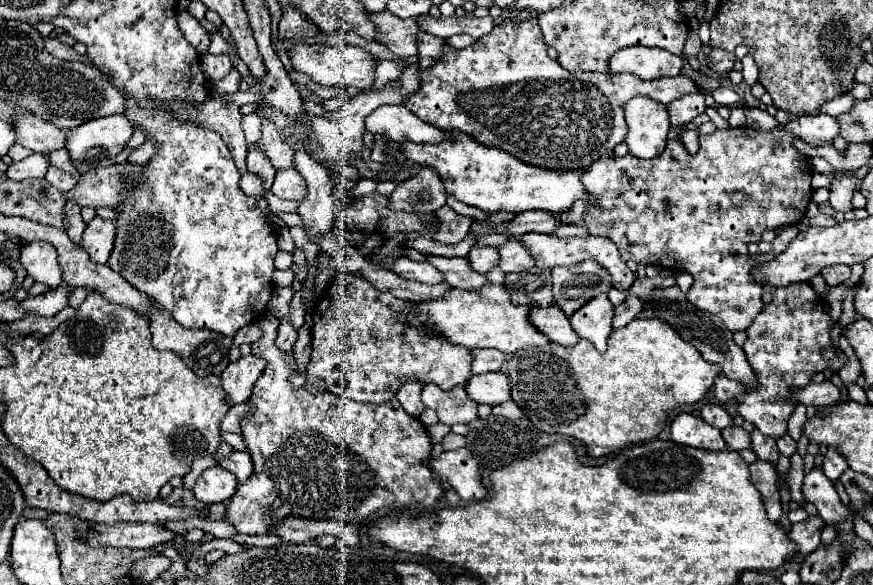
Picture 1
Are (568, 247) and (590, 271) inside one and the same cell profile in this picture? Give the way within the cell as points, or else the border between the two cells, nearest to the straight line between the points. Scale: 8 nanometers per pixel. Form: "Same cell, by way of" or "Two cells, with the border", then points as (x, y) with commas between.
Two cells, with the border (552, 269), (556, 266), (571, 266), (587, 259), (594, 259), (608, 270), (613, 286)

